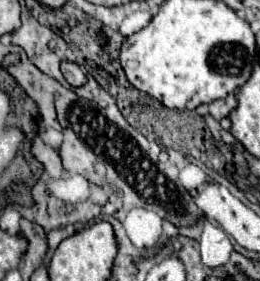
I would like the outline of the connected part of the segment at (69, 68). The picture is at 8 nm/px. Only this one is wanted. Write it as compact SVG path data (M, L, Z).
M62 61L60 71L62 71L64 79L66 79L72 87L80 87L80 85L86 83L86 75L84 75L82 69L80 69L76 63L72 63L72 61Z

